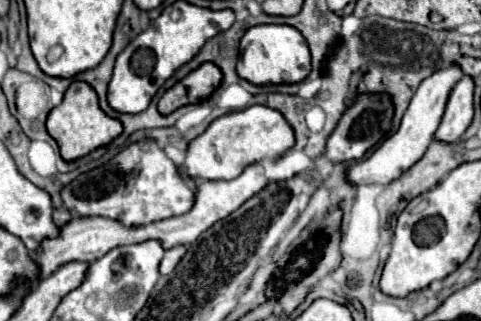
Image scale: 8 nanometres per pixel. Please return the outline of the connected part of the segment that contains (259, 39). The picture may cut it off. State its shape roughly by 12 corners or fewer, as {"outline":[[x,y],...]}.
{"outline":[[260,24],[240,40],[238,74],[294,84],[310,74],[304,36]]}

